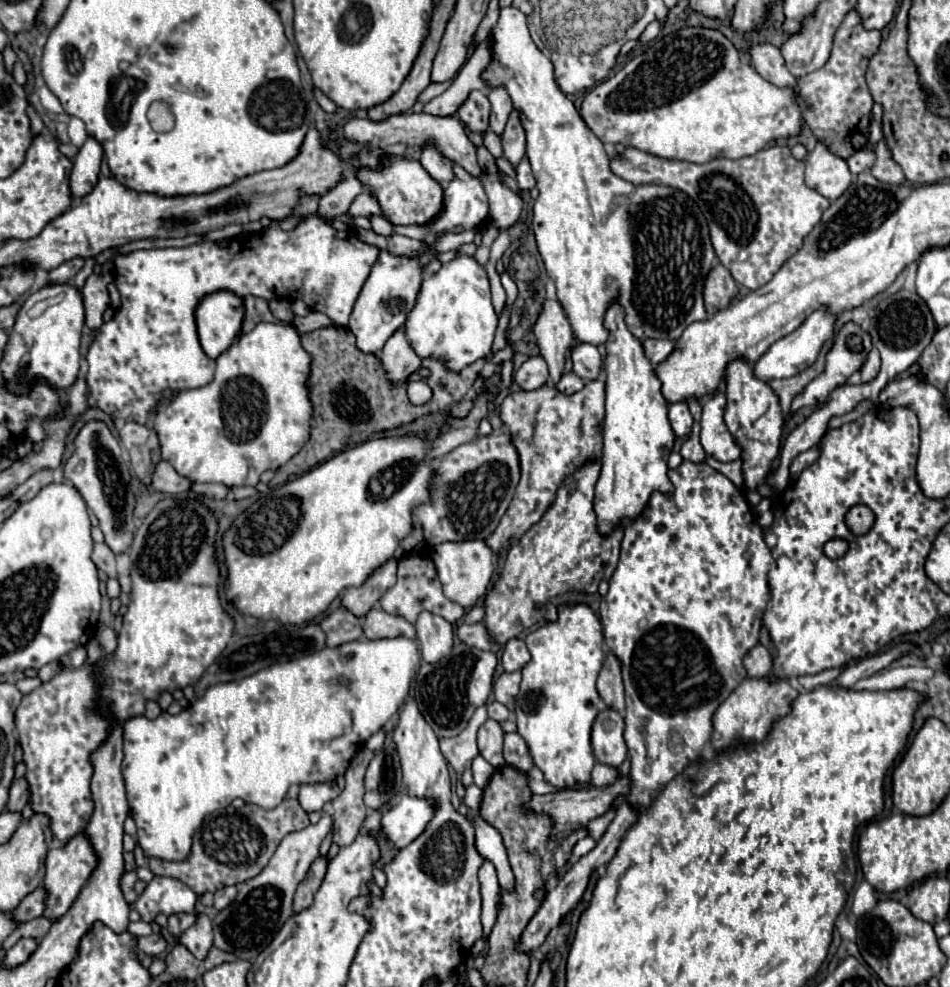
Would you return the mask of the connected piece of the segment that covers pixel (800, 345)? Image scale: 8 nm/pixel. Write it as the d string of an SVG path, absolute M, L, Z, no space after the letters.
M821 307L815 313L811 313L793 333L789 333L787 337L775 341L767 349L767 353L753 367L755 375L759 379L771 381L771 379L781 379L781 377L793 377L793 375L805 371L809 365L813 365L817 361L821 347L827 341L833 339L833 335L835 335L835 321L837 321L837 315L831 313L827 307Z

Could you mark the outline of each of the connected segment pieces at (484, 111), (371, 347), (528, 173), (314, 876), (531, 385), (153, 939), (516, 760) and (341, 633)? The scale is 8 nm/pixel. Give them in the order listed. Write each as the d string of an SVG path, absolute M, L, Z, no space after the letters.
M473 91L469 99L461 105L461 111L457 113L461 123L471 133L477 133L481 137L489 131L489 115L491 115L489 99L487 99L487 93L481 93L481 91Z
M381 251L377 263L373 265L361 295L353 307L351 313L351 321L349 321L349 329L357 339L357 347L361 353L379 353L383 349L383 345L387 343L387 339L399 329L403 327L415 299L421 287L421 267L425 263L429 263L431 259L435 259L433 251L427 251L419 257L407 259L407 257L393 257L387 251Z
M524 157L519 165L517 165L517 183L519 183L521 191L529 191L535 187L535 177L527 157Z
M317 857L317 859L311 863L311 869L309 869L307 877L305 877L305 879L299 883L299 887L297 887L295 901L293 901L293 909L295 909L295 911L303 911L305 907L309 907L309 905L313 903L313 897L315 897L317 889L321 887L323 879L325 879L327 865L329 865L329 859L327 859L327 857Z
M541 355L529 357L515 373L515 383L525 391L539 389L547 381L549 381L549 371L547 371L547 363Z
M153 933L149 937L139 937L137 939L137 947L141 949L141 953L147 953L147 955L155 957L155 955L159 955L159 953L165 951L167 943L165 943L165 939L159 933Z
M505 733L503 755L505 755L507 765L517 767L519 771L529 771L533 767L533 759L529 753L531 751L519 733Z
M339 607L327 619L323 619L321 629L327 635L327 647L337 647L355 639L361 639L363 633L363 619L355 617L349 609Z

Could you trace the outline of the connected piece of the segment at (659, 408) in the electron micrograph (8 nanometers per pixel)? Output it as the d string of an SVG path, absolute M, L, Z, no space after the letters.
M615 301L607 307L605 313L605 329L609 331L609 339L605 343L605 419L603 419L603 457L601 457L601 477L597 481L597 499L595 511L601 533L613 531L619 521L635 519L645 503L649 501L651 491L673 491L673 483L667 477L667 459L675 445L675 433L671 429L667 417L667 399L661 393L661 381L657 379L655 365L647 359L643 349L643 339L635 337L625 321L625 309Z

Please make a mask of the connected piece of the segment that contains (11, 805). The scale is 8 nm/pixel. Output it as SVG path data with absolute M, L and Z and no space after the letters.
M19 779L17 783L13 783L11 791L9 791L9 801L7 801L7 811L13 811L13 813L19 813L25 805L27 805L27 799L29 799L29 787L27 787L27 781L25 779Z

